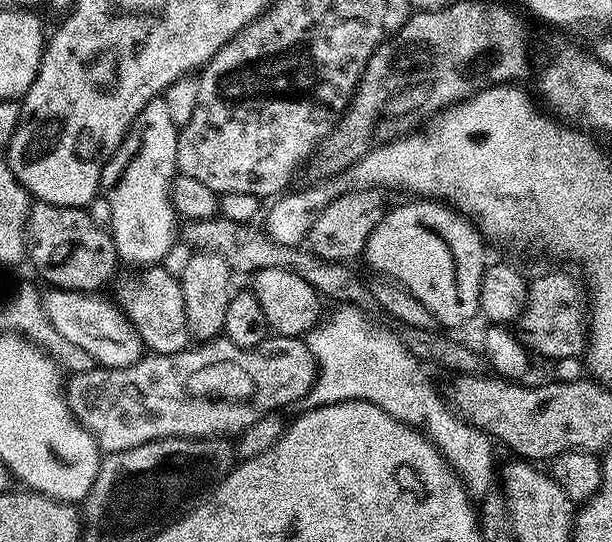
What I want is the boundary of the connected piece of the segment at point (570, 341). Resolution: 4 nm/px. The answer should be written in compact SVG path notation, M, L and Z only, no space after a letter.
M551 271L528 282L525 305L513 324L513 332L532 356L571 359L574 355L584 354L588 333L585 326L585 287L576 279L563 271Z

